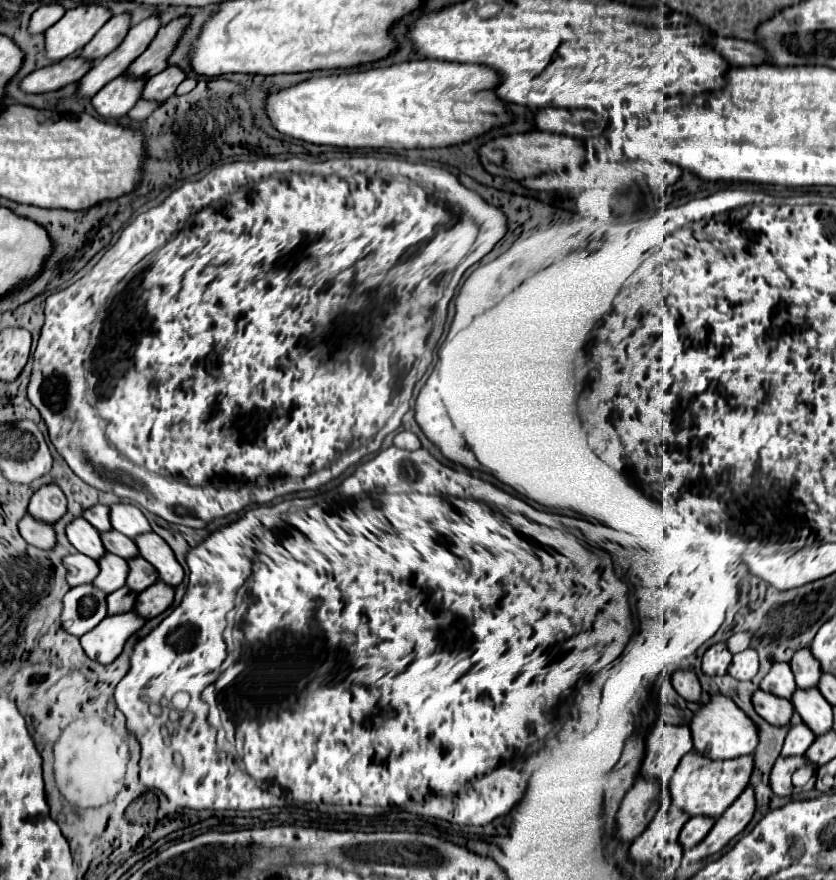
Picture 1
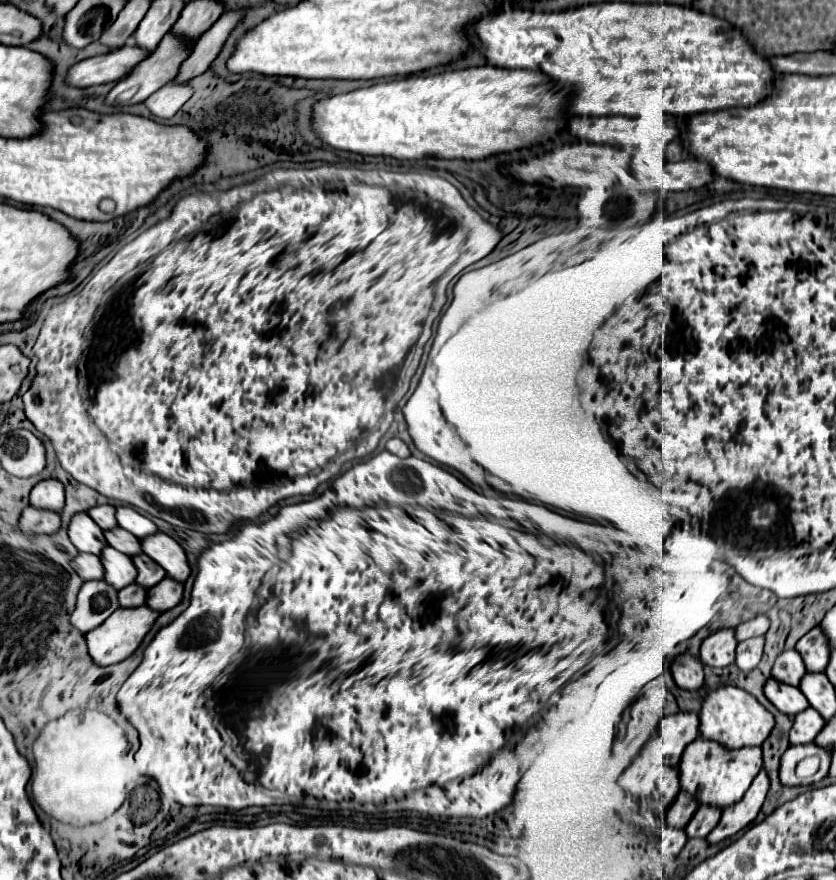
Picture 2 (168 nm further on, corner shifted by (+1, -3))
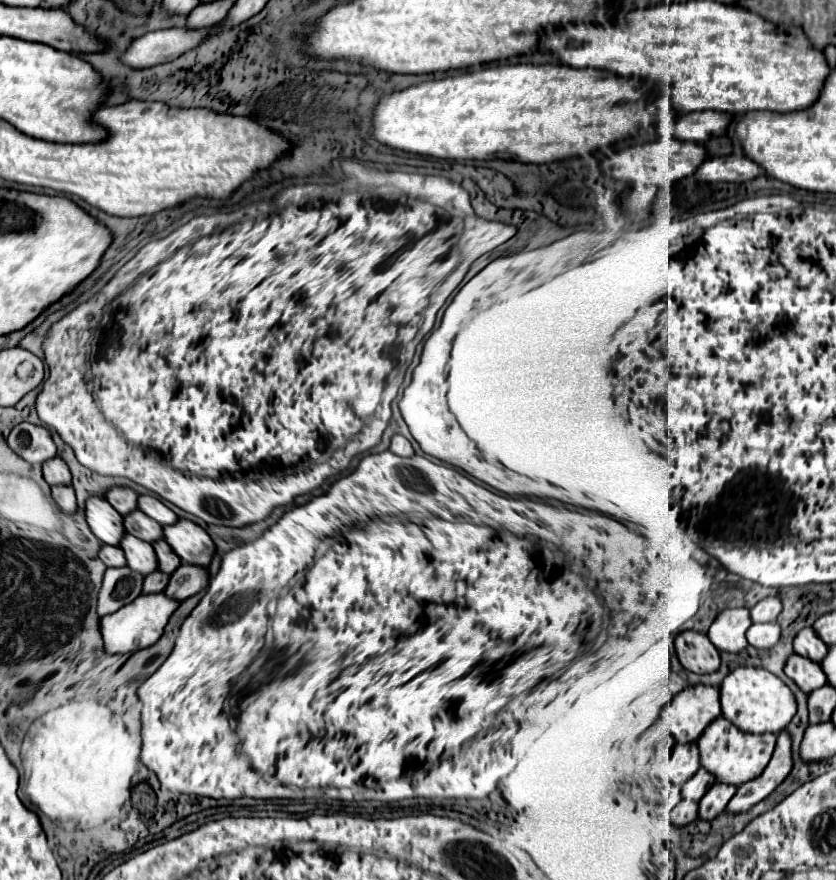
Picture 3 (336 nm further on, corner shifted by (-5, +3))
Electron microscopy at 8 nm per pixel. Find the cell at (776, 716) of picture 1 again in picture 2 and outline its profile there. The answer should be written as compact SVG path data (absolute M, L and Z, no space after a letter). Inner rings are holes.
M774 679L766 681L764 695L784 715L798 715L808 707L808 701L800 695L798 687L788 687L784 683L776 683Z

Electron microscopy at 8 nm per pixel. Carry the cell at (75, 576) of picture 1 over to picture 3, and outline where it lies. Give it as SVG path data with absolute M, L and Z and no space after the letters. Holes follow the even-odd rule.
M104 545L100 549L100 559L108 565L108 567L124 567L126 565L126 557L124 551L120 547L114 545Z

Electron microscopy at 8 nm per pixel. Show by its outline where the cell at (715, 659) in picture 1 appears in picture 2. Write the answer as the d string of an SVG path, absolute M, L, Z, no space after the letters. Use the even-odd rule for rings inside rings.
M722 629L702 641L700 659L704 665L710 667L728 667L734 663L736 639L734 629Z

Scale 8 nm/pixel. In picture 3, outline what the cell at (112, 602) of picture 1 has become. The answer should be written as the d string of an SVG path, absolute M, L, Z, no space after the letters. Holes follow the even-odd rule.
M154 571L154 573L146 575L142 593L162 593L162 591L166 589L168 581L170 581L170 575L168 575L168 573L162 573L162 571Z

